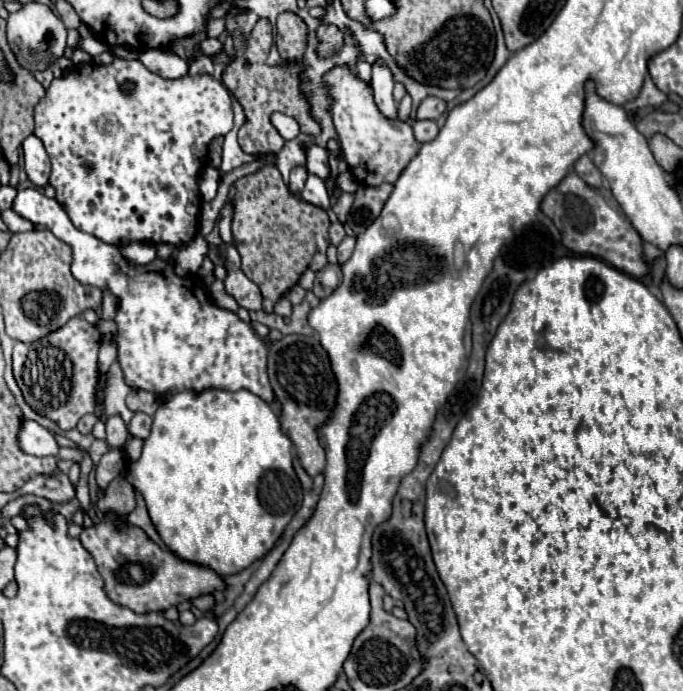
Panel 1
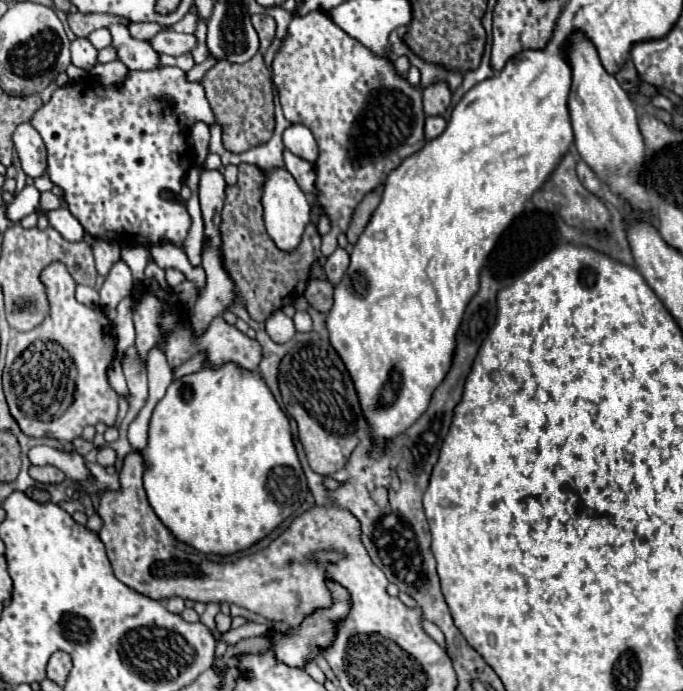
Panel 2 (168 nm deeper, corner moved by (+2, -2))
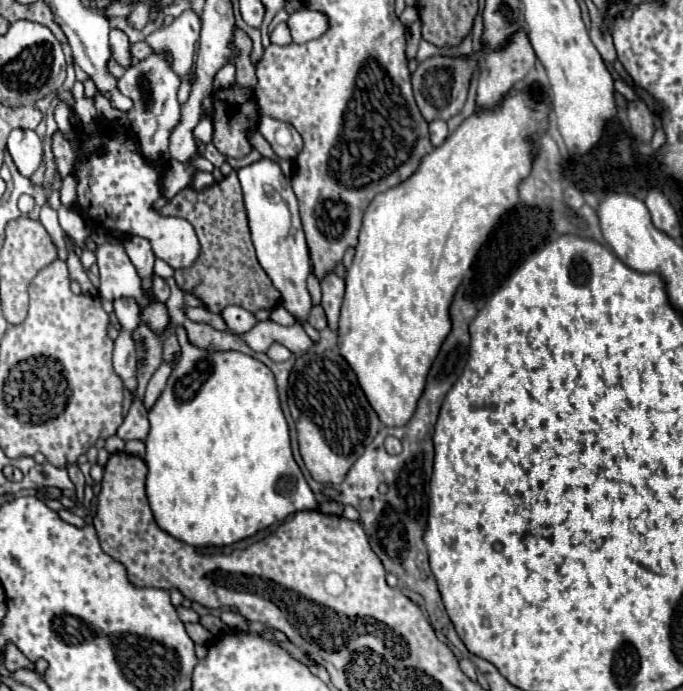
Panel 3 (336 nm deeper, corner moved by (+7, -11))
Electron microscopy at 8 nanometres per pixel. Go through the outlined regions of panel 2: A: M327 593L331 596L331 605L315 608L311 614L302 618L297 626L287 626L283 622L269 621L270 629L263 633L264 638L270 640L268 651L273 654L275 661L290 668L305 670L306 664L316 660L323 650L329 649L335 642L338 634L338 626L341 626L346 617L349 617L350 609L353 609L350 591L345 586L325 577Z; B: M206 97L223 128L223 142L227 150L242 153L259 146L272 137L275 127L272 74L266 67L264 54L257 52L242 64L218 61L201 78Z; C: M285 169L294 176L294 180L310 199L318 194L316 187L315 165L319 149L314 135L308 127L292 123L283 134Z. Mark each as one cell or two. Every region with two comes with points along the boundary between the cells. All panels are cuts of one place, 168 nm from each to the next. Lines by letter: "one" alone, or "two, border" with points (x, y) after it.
A: one
B: one
C: two, border (285, 149), (289, 149), (295, 155), (314, 165)

